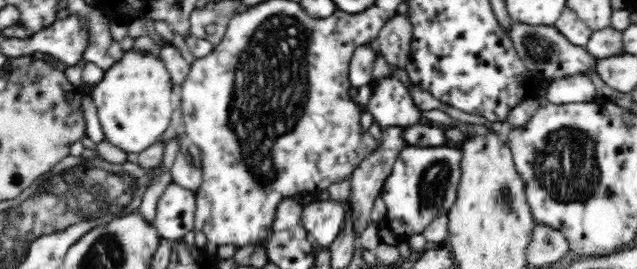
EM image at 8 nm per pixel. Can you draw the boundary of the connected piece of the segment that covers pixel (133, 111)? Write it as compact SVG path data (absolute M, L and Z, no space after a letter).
M147 43L123 51L122 59L112 63L112 67L104 70L102 79L93 90L92 98L97 108L105 139L112 145L119 147L126 154L134 154L134 157L152 144L156 144L156 138L168 129L170 117L172 117L172 111L174 111L172 98L170 97L173 84L164 60Z

